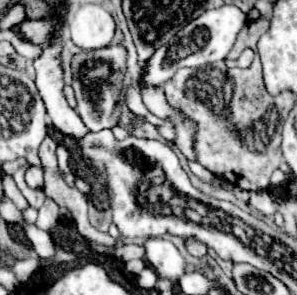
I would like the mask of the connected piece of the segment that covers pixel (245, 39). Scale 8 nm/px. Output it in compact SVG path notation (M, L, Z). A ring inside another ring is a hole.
M257 19L257 21L247 21L247 25L241 29L235 47L231 49L231 53L227 55L227 59L239 57L241 51L245 47L251 47L253 51L257 51L257 39L263 35L263 23L269 23L267 19Z

